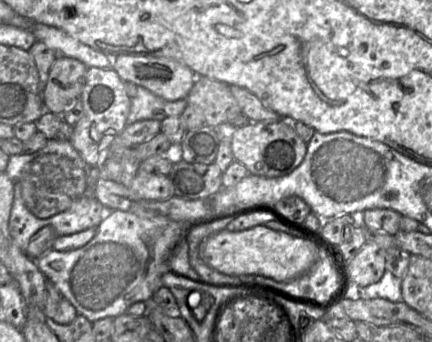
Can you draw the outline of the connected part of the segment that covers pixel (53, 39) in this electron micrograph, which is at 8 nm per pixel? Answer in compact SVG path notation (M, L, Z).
M41 23L32 24L36 40L62 55L81 61L87 68L109 69L114 66L115 54L104 54L72 38L64 31Z

